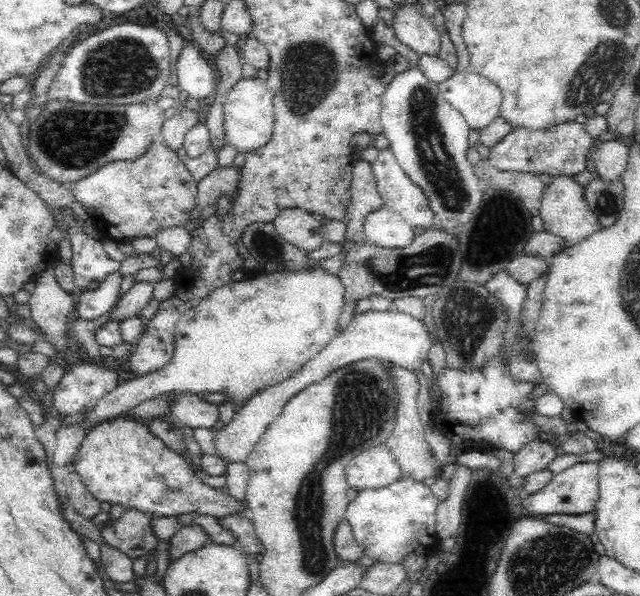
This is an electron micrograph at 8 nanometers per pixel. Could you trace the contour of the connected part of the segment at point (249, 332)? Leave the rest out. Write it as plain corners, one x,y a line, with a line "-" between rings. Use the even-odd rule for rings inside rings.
314,267
310,271
274,271
274,272
261,272
254,275
252,279
240,280
230,283
226,283
225,286
221,286
215,290
211,295
208,295
204,300
202,300
196,307
190,308
184,315
182,315
180,321
176,324
174,331
174,349
173,357
170,361
166,363
165,367
161,370
153,371
152,374
141,375
140,378
134,378
126,381
124,384
116,386
110,393
107,393
98,403
96,407
84,417
80,417
79,426
74,426
76,420
66,421
62,427
55,433
55,456
54,456
54,466
66,466
72,461
76,451
80,447
80,443
85,438
87,432
96,423
102,422
102,419
108,417
114,417
114,415
124,414
130,412
131,409
138,407
143,401
157,398
158,396
163,396
169,392
182,391
190,392
196,395
206,395
206,394
226,394
228,396
228,401
231,403
237,403
239,407
242,407
248,400
251,400
254,396
257,396
260,392
263,392
269,387
275,386
276,384
281,384
285,379
291,378
294,374
297,374
317,353
320,353
336,336
342,331
339,327
340,315
344,312
344,306
346,305
344,300
346,297
346,290
344,284
338,275
332,275
327,271
324,271
320,267

